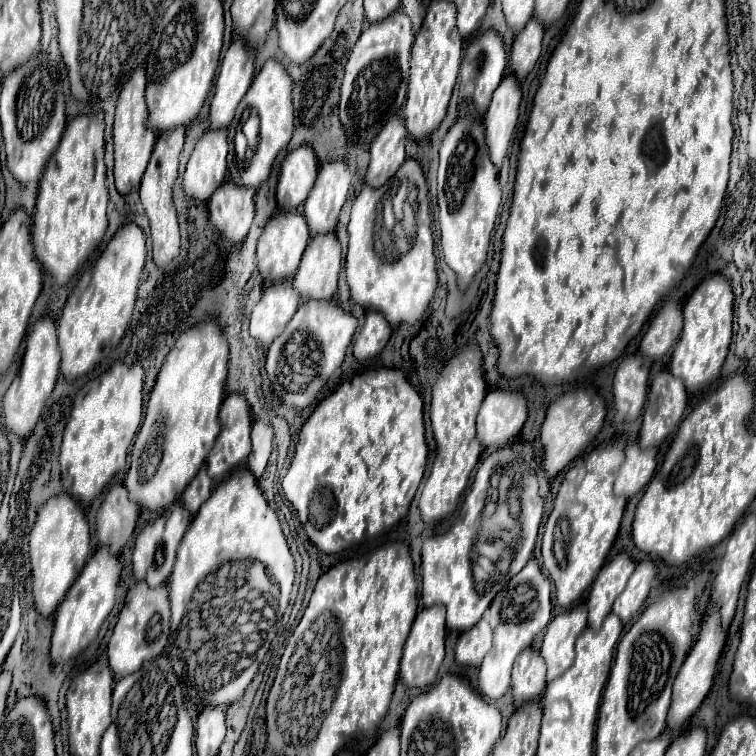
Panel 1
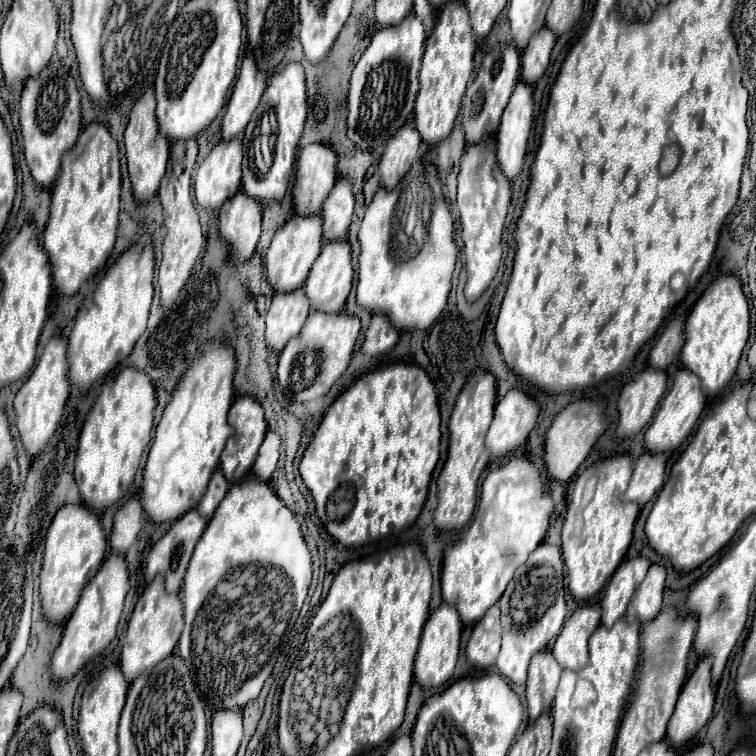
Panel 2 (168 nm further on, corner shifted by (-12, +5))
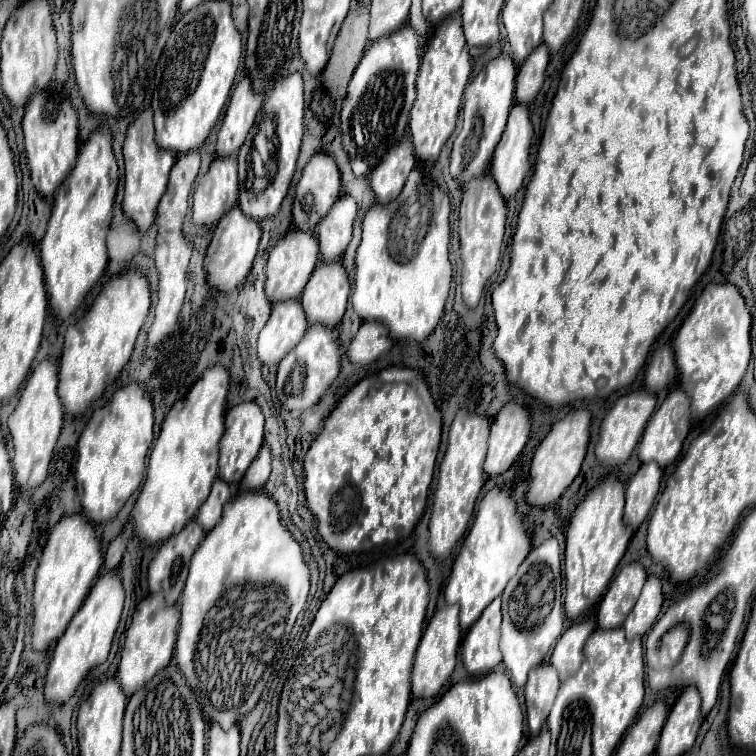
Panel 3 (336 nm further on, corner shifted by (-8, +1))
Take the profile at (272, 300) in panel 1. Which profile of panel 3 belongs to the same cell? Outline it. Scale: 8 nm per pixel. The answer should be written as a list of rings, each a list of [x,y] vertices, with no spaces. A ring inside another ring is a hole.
[[[298,298],[276,302],[272,306],[270,320],[266,322],[258,338],[258,358],[268,366],[276,366],[282,356],[302,340],[306,328],[308,322]]]

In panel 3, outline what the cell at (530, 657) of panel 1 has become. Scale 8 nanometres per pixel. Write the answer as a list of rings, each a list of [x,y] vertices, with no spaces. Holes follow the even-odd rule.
[[[542,662],[540,666],[532,668],[532,672],[528,674],[524,696],[526,696],[526,720],[532,736],[536,736],[542,730],[548,712],[554,704],[558,684],[560,684],[558,672],[548,662]]]

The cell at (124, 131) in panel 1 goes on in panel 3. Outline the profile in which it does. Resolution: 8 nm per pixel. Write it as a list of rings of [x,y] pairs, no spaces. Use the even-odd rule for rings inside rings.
[[[144,110],[126,132],[124,140],[124,164],[126,164],[126,176],[124,176],[124,214],[136,222],[140,232],[146,232],[156,216],[156,206],[166,192],[168,172],[174,164],[174,152],[162,150],[154,142],[154,126],[152,126],[152,110]]]

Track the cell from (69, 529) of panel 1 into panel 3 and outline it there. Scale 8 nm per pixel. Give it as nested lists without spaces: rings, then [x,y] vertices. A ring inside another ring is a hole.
[[[82,514],[64,516],[52,528],[34,582],[34,628],[32,628],[34,650],[46,650],[64,634],[68,622],[72,620],[76,610],[82,606],[86,594],[90,592],[92,580],[98,576],[102,562],[104,558],[100,550],[100,540],[96,538],[96,530],[86,516]]]

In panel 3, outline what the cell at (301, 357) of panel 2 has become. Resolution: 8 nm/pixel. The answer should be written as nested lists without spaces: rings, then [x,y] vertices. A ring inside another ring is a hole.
[[[314,324],[306,330],[300,344],[284,356],[278,364],[278,378],[276,378],[276,394],[282,404],[290,410],[306,410],[312,408],[330,384],[340,374],[340,344],[334,336],[334,330],[326,328],[324,324]]]

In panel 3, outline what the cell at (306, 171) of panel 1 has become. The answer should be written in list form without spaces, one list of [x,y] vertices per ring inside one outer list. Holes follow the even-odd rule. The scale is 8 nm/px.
[[[318,152],[302,170],[294,196],[294,226],[312,230],[340,194],[340,172],[332,156]]]

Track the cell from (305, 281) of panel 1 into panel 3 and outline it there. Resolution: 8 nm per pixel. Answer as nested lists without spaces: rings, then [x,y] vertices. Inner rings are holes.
[[[322,262],[314,268],[304,292],[302,306],[308,324],[324,324],[334,328],[344,312],[350,294],[350,282],[340,262]]]

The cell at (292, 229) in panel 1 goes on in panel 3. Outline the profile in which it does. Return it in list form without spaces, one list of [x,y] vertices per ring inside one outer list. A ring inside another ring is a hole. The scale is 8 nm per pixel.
[[[288,230],[284,238],[280,238],[270,250],[266,264],[266,296],[270,302],[300,298],[314,266],[318,262],[318,240],[312,232],[304,230]]]

